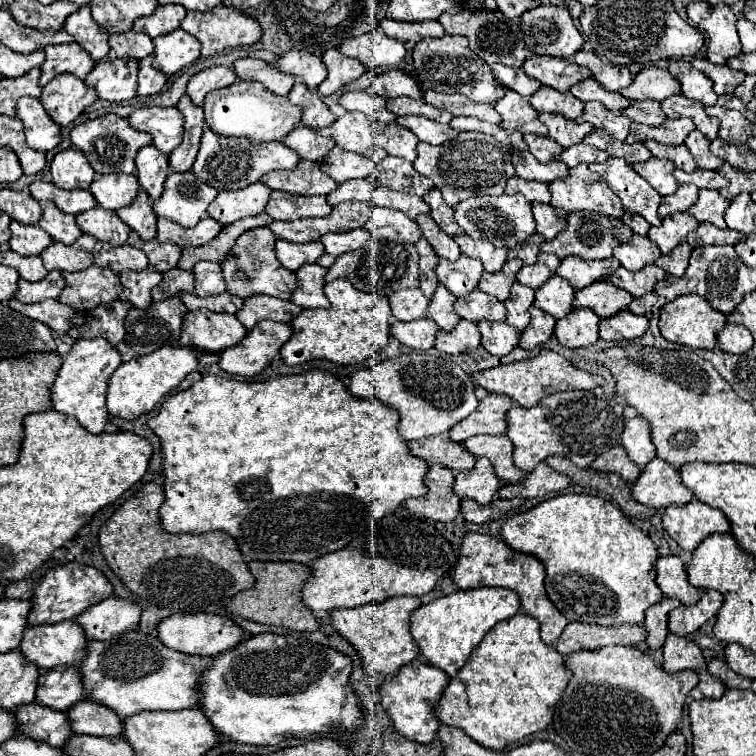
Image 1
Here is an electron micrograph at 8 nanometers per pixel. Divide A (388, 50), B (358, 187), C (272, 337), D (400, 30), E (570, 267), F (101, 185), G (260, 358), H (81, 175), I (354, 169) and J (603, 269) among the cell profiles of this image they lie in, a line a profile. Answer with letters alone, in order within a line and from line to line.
A
B
C G
D
E J
F
H
I

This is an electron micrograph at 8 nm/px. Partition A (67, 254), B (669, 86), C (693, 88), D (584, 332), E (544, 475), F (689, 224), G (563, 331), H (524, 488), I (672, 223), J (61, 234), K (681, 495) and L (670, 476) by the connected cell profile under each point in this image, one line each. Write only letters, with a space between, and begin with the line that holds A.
A
B
C
D G
E H
F I
J
K L

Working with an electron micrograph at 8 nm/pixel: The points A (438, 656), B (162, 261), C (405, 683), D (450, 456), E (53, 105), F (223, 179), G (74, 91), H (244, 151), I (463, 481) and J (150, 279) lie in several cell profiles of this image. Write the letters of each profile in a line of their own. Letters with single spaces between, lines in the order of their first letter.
A
B
C
D
E G
F H
I
J

